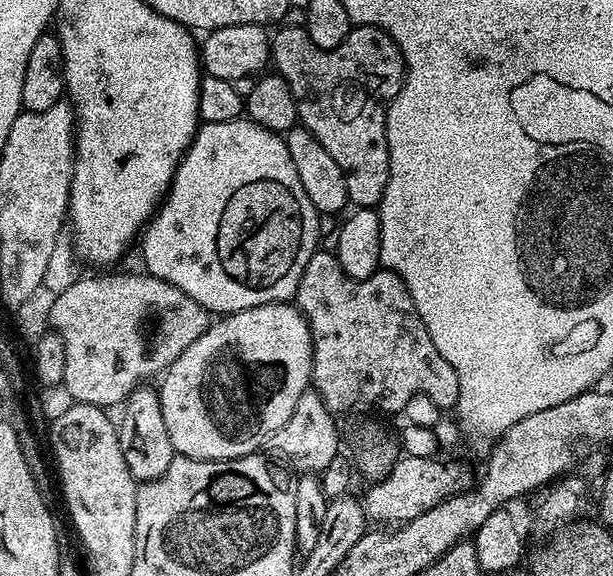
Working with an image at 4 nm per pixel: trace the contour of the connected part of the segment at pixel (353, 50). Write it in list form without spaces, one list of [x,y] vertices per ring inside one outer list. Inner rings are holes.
[[[356,25],[342,45],[334,49],[322,49],[310,41],[303,26],[288,26],[281,26],[277,30],[281,31],[271,36],[270,59],[274,65],[276,62],[275,70],[286,81],[286,85],[290,85],[290,93],[294,93],[296,118],[307,131],[318,137],[318,145],[322,145],[322,149],[326,149],[326,153],[338,161],[338,169],[342,169],[346,177],[349,204],[357,208],[379,208],[390,177],[390,153],[386,137],[388,106],[404,84],[404,58],[400,47],[380,27]]]

